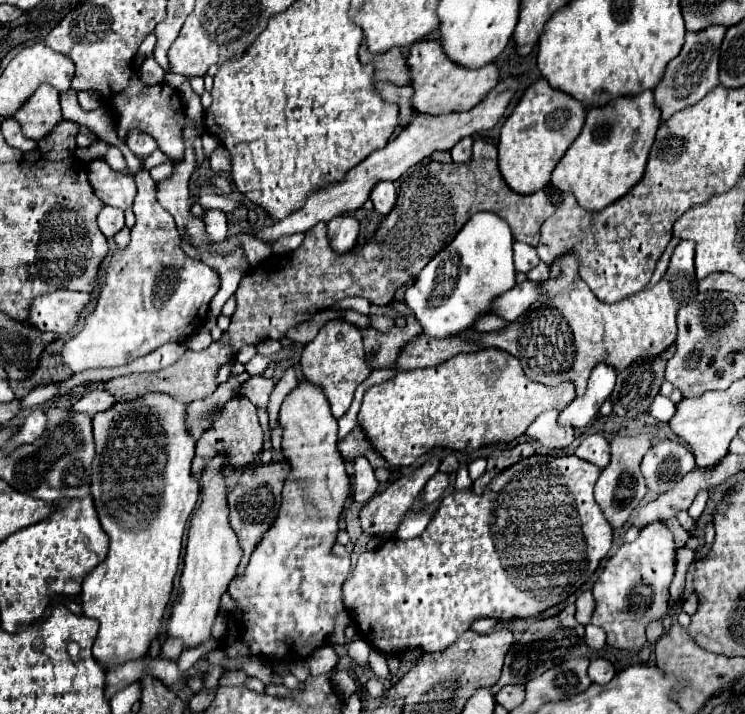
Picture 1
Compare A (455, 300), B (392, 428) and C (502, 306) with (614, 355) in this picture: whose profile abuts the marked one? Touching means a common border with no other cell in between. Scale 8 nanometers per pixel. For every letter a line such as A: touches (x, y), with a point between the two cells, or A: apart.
A: touches (463, 330)
B: touches (526, 373)
C: touches (532, 303)

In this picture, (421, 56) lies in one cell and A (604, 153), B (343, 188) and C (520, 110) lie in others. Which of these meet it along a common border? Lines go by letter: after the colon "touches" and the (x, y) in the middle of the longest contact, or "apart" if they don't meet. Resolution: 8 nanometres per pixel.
A: apart
B: touches (461, 111)
C: apart

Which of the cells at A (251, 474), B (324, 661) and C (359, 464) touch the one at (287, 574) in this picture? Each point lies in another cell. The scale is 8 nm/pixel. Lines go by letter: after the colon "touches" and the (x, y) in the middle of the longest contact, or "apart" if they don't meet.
A: touches (274, 519)
B: touches (315, 649)
C: touches (350, 488)

